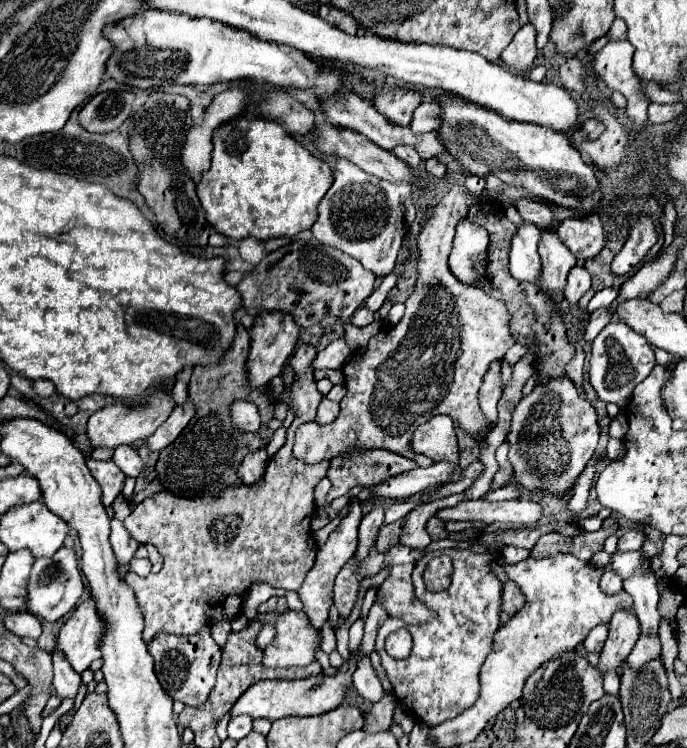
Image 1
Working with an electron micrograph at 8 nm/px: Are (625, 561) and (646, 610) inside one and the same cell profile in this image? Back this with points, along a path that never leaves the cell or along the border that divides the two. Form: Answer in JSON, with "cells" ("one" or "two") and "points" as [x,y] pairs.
{"cells":"two","points":[[623,580],[627,580],[634,574],[634,570],[640,566],[642,556]]}

